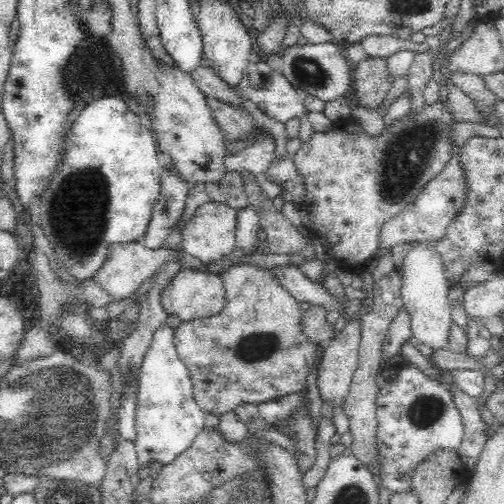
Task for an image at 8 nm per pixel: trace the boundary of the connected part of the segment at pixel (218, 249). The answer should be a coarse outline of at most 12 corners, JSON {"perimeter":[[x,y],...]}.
{"perimeter":[[211,201],[183,227],[179,248],[205,265],[237,245],[235,208]]}

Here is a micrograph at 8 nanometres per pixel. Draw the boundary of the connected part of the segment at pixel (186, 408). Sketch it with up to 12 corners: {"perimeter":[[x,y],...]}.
{"perimeter":[[156,330],[137,374],[136,457],[172,464],[205,427],[175,330]]}

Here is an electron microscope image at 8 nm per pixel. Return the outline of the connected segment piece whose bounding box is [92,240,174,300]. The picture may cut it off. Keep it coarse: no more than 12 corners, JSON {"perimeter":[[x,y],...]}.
{"perimeter":[[142,240],[108,246],[93,279],[113,298],[130,296],[174,249]]}

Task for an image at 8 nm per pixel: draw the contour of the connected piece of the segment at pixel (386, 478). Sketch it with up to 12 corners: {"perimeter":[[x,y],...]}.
{"perimeter":[[412,363],[378,391],[379,474],[411,490],[429,454],[460,448],[448,383]]}

